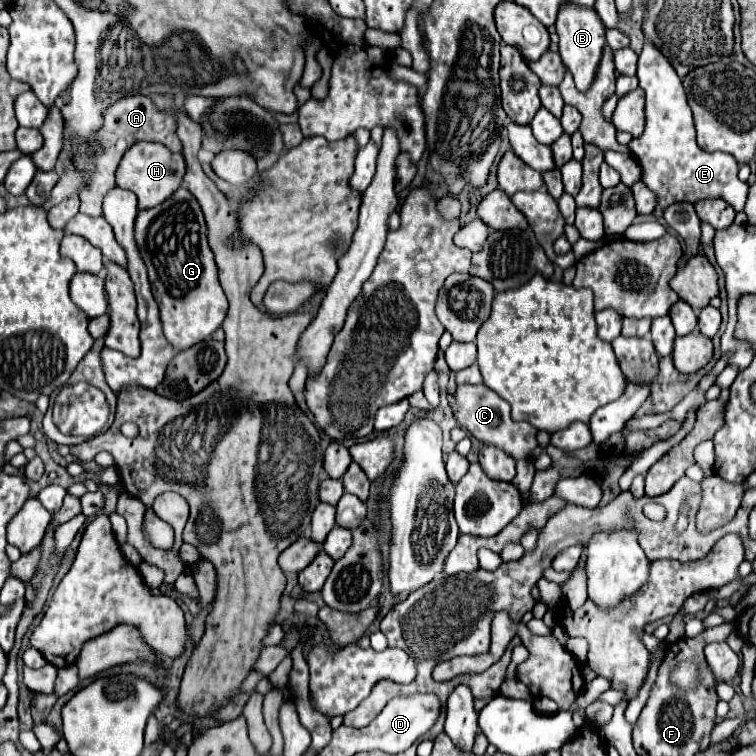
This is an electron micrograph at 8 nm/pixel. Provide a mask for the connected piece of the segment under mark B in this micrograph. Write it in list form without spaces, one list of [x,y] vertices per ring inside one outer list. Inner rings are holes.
[[[564,5],[564,9],[560,9],[556,19],[556,33],[560,37],[560,57],[566,69],[572,73],[576,89],[582,93],[588,91],[590,85],[594,83],[602,59],[602,51],[606,45],[602,21],[596,17],[594,9],[578,9],[576,5]]]

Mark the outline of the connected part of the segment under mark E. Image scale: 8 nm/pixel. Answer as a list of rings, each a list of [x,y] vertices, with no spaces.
[[[644,43],[638,57],[638,81],[646,93],[646,129],[638,139],[628,143],[628,149],[642,167],[644,185],[656,195],[654,217],[660,219],[664,209],[680,201],[702,201],[702,199],[724,199],[734,211],[744,211],[748,197],[748,183],[738,179],[738,163],[728,153],[706,153],[696,145],[696,129],[692,111],[686,103],[682,79],[668,65],[668,59]]]

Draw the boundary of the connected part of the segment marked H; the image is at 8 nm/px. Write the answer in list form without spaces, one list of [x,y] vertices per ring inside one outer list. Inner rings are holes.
[[[138,141],[124,153],[116,173],[116,181],[118,187],[136,193],[138,209],[150,209],[150,205],[160,205],[160,201],[168,199],[180,187],[184,173],[186,169],[184,169],[182,153],[170,153],[162,143]]]

